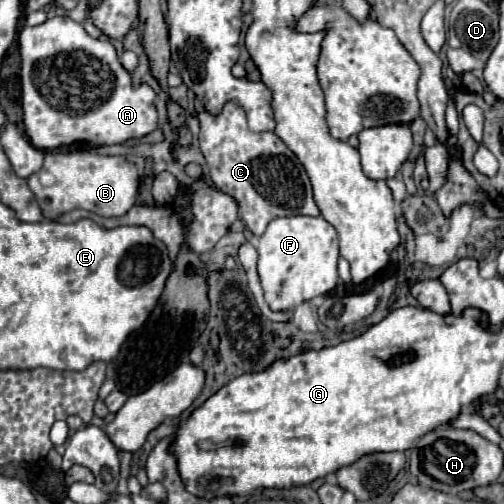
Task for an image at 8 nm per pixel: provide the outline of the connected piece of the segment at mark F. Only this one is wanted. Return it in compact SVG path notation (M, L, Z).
M322 216L274 218L258 238L258 276L272 310L292 310L304 300L330 292L338 282L338 234Z

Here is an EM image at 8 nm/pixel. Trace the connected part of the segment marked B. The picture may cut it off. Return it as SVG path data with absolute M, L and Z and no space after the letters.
M94 150L76 152L46 152L44 166L28 178L28 186L48 220L56 220L60 214L82 208L102 218L124 216L136 202L140 174L134 162L124 156L104 156Z

